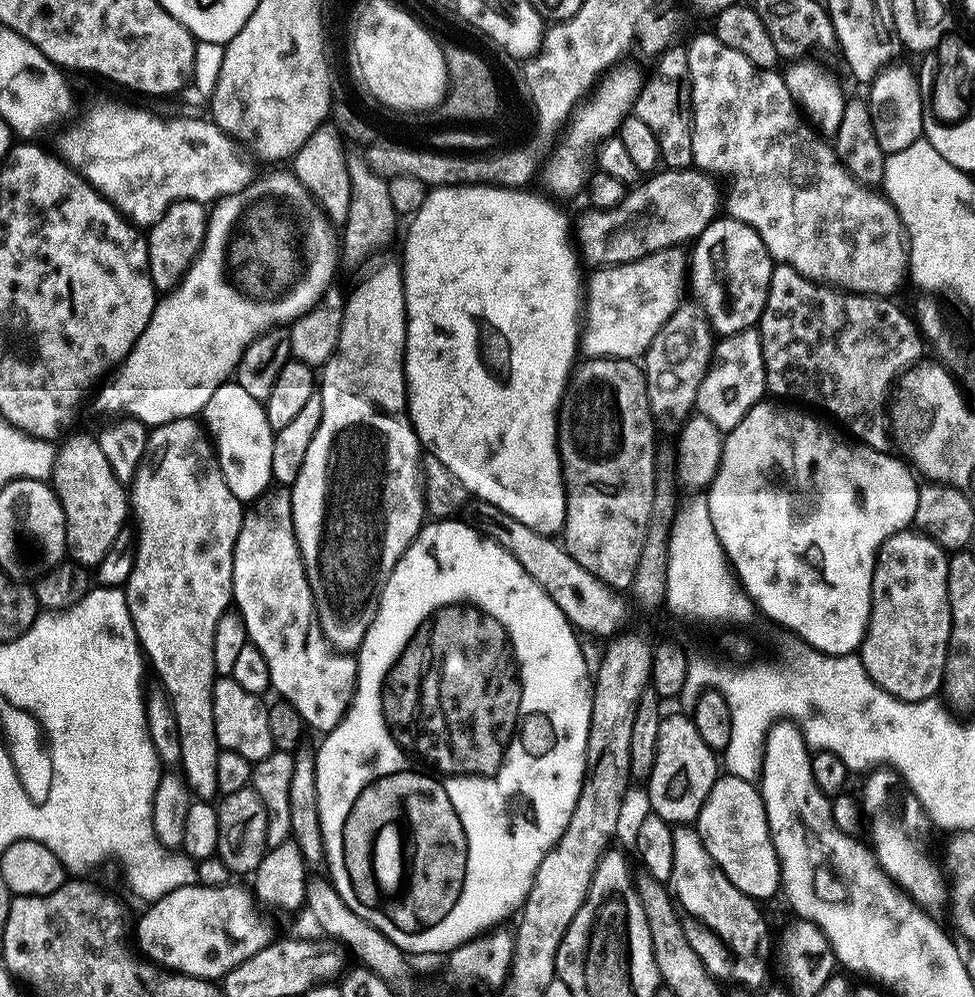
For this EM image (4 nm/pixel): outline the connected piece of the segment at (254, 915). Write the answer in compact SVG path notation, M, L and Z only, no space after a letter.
M199 882L187 884L185 888L174 890L145 907L148 909L145 910L144 917L137 928L136 925L134 928L135 939L136 936L140 939L139 947L143 953L163 967L185 972L188 976L200 976L203 980L219 981L230 970L234 970L234 966L246 962L246 958L258 954L258 950L270 943L268 924L256 909L258 904L253 893L248 888L247 890L239 888L235 882L229 882L220 888L206 888Z

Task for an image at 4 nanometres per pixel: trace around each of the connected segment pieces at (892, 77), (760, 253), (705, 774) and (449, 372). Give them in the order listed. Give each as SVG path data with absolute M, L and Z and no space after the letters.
M901 62L878 73L867 85L866 99L870 106L870 118L874 126L874 138L878 138L878 146L886 154L906 150L914 141L924 136L926 123L926 100L920 97L920 84L916 76Z
M717 218L708 223L706 230L702 230L702 234L700 236L695 237L694 243L691 247L692 246L692 254L690 250L690 284L692 280L692 292L696 295L697 302L700 303L698 308L702 313L703 319L706 321L708 328L710 328L717 337L723 338L726 336L733 336L735 332L741 332L747 328L759 325L760 315L766 306L768 287L770 286L770 278L772 277L772 270L774 267L772 255L770 255L770 253L766 250L766 246L762 242L762 238L758 238L756 231L746 222L738 222L737 220L733 220L731 218Z
M672 712L663 717L658 726L658 746L652 773L648 776L646 787L648 787L648 800L652 803L651 811L672 824L688 826L695 821L696 816L702 810L710 790L714 786L718 775L718 756L712 751L702 737L698 734L698 726L694 726L691 715L680 712Z
M461 184L436 186L429 191L422 210L407 221L408 233L404 236L404 379L408 385L408 419L421 445L473 497L506 510L518 522L538 530L538 534L555 537L564 527L566 498L564 475L560 473L560 452L556 449L558 413L564 398L564 385L578 356L578 315L582 310L582 276L576 273L576 256L568 242L568 220L550 204L534 196L529 190L502 188L487 184Z

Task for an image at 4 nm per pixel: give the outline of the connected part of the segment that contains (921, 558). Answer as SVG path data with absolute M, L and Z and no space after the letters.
M915 530L896 532L880 547L880 552L876 555L868 628L864 631L858 655L866 674L873 682L900 700L930 700L941 691L952 625L946 590L948 557L949 553L945 549Z

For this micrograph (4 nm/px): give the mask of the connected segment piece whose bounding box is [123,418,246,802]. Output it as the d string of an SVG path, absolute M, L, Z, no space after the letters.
M195 419L171 420L165 424L155 425L148 433L144 458L140 461L136 477L132 479L130 485L130 516L136 519L136 544L134 540L134 555L132 557L132 573L128 579L126 587L123 589L124 597L128 603L128 613L132 619L132 624L136 627L136 639L140 641L143 655L147 658L156 670L159 683L163 685L171 700L171 706L177 720L178 738L181 744L181 758L179 767L182 769L184 780L196 800L215 801L218 796L218 754L221 746L216 741L214 734L214 706L212 705L212 685L218 679L218 673L214 666L214 630L218 626L218 618L223 612L229 611L233 603L232 598L232 555L236 539L240 533L240 527L244 521L245 505L226 486L224 475L220 472L220 462L216 459L216 449L205 429L201 427Z

